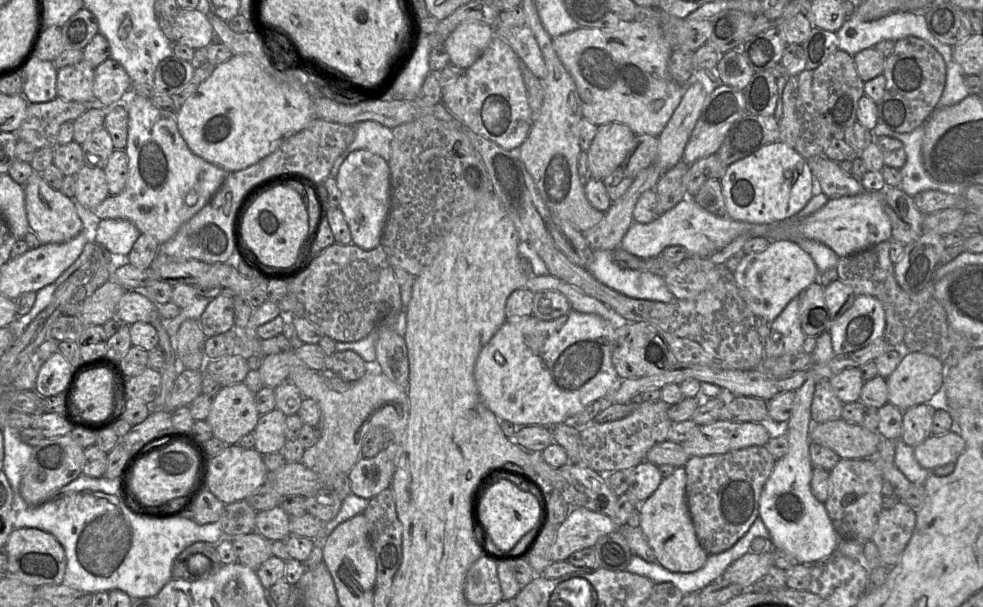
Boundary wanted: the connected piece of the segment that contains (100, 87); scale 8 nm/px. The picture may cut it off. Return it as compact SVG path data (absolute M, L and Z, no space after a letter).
M108 58L95 68L93 93L102 107L117 102L132 85L127 71L115 59Z

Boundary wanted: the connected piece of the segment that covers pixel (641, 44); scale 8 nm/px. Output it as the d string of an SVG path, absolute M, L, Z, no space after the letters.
M644 20L609 29L579 27L553 37L552 42L575 81L583 118L598 126L620 122L635 134L659 136L687 90L670 76L671 43L659 27Z

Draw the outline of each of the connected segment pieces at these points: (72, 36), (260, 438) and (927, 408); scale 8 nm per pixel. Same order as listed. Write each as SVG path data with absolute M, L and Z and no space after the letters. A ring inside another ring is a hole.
M82 8L60 28L65 50L83 49L100 32L96 15L88 8Z
M278 409L260 415L255 429L250 432L255 437L254 449L262 455L279 452L287 441L285 436L286 417Z
M929 403L913 406L903 412L900 440L914 448L931 436L936 409Z

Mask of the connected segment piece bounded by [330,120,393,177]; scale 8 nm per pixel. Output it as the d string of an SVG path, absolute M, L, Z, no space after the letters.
M362 121L355 126L355 136L347 149L336 159L330 171L330 176L336 177L340 166L347 156L355 151L366 149L373 152L386 161L391 157L392 129L376 121Z

